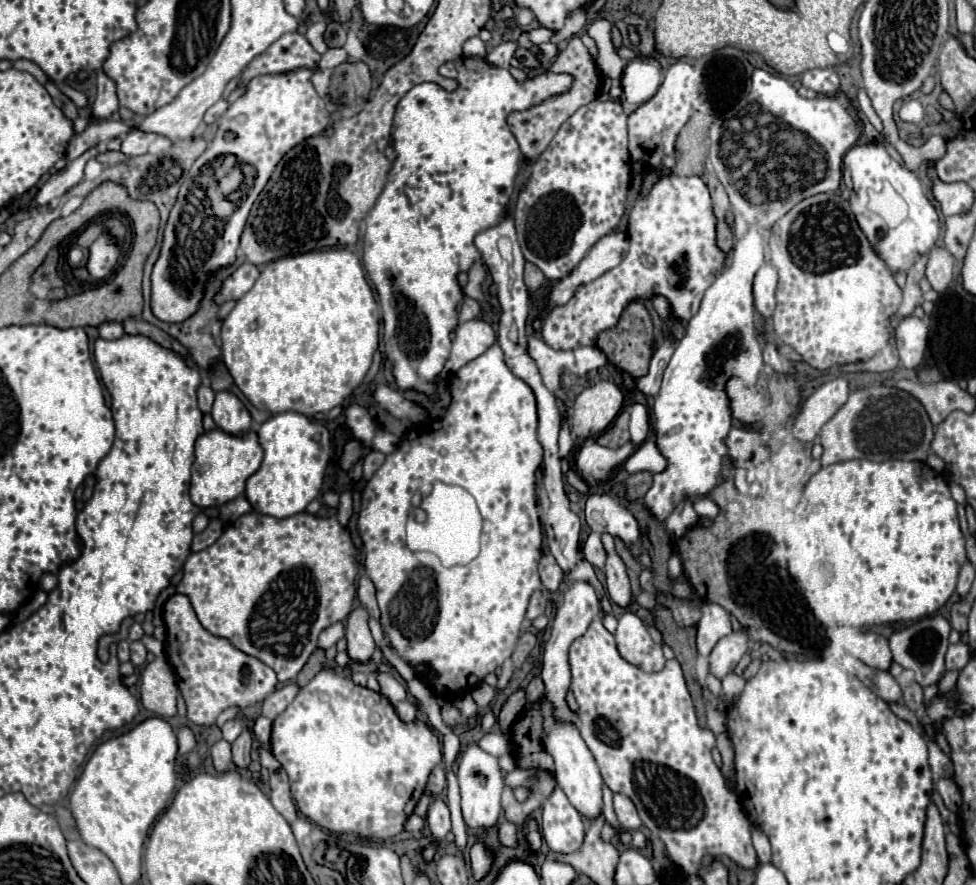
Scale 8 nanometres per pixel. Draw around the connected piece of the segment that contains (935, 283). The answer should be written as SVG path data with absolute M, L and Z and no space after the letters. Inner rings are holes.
M935 246L929 252L929 262L927 262L927 280L933 290L943 292L953 280L953 268L955 268L955 258L947 252L943 246Z

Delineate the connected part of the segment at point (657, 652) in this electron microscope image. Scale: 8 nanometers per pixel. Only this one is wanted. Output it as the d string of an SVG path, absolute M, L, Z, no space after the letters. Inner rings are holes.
M625 612L619 618L619 626L615 630L615 642L619 654L639 666L645 672L659 672L665 666L665 656L661 646L655 644L647 632L647 626L633 612Z

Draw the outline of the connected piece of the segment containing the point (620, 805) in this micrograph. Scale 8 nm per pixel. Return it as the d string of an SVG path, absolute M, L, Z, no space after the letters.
M615 794L613 796L613 804L615 804L615 814L617 814L617 820L619 820L621 828L625 828L625 830L637 830L641 826L641 818L639 818L637 808L631 802L629 796Z

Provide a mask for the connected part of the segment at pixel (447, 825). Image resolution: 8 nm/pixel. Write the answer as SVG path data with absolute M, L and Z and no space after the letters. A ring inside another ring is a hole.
M441 798L433 800L429 814L427 814L427 826L435 840L443 840L447 836L447 832L451 830L451 818L449 818L449 808L445 800Z

